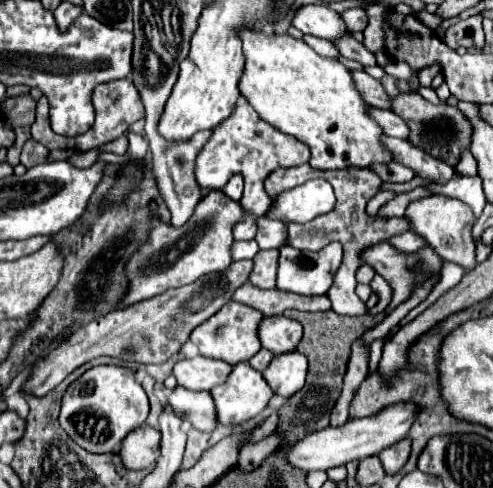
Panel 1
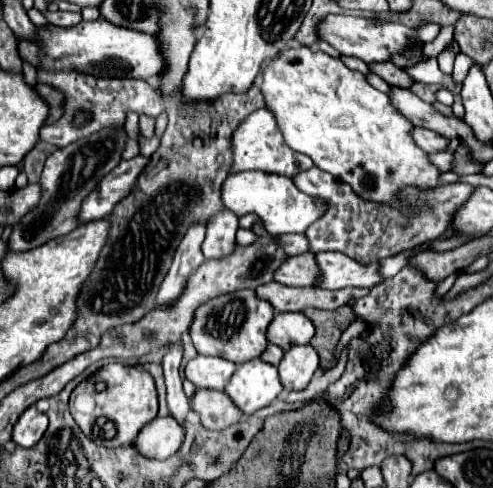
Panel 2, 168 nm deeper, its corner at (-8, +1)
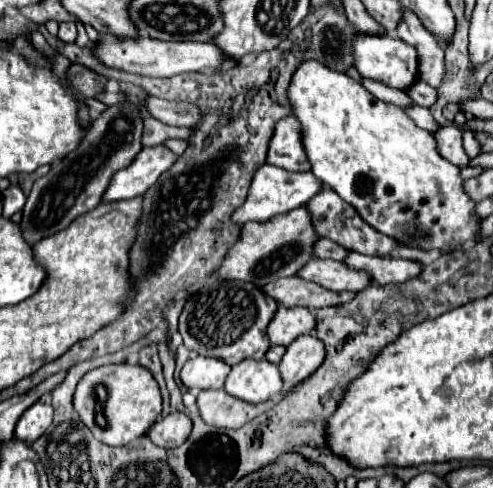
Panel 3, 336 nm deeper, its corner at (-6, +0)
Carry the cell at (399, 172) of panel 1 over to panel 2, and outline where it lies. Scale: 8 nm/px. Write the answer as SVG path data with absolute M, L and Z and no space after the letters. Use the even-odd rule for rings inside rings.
M440 151L440 153L430 153L428 159L430 159L432 165L436 165L440 171L450 171L450 167L452 167L452 153L444 153L444 151Z

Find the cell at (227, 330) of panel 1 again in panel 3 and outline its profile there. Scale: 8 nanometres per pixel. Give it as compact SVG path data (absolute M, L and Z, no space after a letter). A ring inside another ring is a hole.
M212 278L186 300L178 320L178 332L188 350L200 356L218 358L228 366L234 366L244 358L262 360L270 348L266 328L274 318L276 308L278 304L274 298L262 294L262 290L250 282Z

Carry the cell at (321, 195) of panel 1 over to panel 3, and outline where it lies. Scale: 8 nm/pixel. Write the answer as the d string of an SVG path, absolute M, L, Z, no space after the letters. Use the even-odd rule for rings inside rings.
M264 164L262 168L258 168L258 172L250 184L250 192L248 192L246 202L234 212L232 220L238 224L246 224L250 220L266 222L270 216L276 216L280 212L290 212L290 210L306 204L320 190L322 190L322 182L318 182L312 172L288 172L278 166Z

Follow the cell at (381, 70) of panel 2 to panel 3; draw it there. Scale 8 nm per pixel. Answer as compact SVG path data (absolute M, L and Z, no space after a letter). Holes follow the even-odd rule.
M416 82L410 90L408 90L408 96L418 104L418 106L424 106L424 108L430 108L436 100L438 100L438 92L434 88L430 88L428 84L422 84L422 82Z

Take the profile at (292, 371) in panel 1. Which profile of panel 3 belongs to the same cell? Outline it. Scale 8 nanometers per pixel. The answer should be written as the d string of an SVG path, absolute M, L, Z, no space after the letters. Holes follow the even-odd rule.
M312 334L296 338L288 346L288 350L278 366L282 380L284 380L284 388L290 390L296 384L304 382L310 374L314 374L320 368L320 364L324 362L324 356L326 356L326 350L324 350L324 344L320 338L316 338Z

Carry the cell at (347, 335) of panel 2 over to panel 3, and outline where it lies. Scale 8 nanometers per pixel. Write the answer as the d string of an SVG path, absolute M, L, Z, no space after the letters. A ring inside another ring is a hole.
M202 390L198 394L198 408L200 416L206 424L218 428L240 428L246 422L254 420L262 412L270 410L274 402L266 400L264 404L246 404L224 390Z

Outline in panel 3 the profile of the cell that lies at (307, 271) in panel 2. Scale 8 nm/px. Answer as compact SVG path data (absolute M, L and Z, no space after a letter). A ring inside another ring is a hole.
M320 258L312 260L310 266L304 266L298 272L298 276L336 292L342 292L342 290L360 292L372 284L370 274L366 274L364 270L354 270L354 268L348 268L344 262L320 260Z

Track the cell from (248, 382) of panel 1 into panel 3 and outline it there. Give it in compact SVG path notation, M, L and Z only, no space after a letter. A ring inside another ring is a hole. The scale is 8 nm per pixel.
M246 358L226 378L226 392L250 404L260 404L282 392L282 378L276 364Z

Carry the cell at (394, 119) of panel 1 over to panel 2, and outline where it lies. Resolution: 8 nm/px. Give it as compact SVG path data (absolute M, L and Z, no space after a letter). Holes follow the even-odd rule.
M412 127L412 137L414 137L416 145L420 145L420 149L424 149L426 153L444 151L444 149L448 147L448 139L444 139L440 133L436 133L436 131L430 131L430 129Z

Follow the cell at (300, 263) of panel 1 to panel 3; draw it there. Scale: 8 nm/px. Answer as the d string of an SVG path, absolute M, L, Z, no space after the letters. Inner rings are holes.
M352 252L344 260L356 270L366 270L378 284L400 284L414 280L422 274L422 264L418 260L390 258L390 256L366 256Z

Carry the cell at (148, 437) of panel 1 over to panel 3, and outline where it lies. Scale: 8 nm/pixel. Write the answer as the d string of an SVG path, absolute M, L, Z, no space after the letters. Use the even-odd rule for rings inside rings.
M172 412L166 418L158 420L148 436L160 448L178 448L186 442L192 432L192 420L182 412Z

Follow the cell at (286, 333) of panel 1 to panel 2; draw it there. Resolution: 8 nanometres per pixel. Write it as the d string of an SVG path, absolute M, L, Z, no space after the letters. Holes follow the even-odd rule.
M276 313L266 331L266 339L282 347L284 351L288 351L294 345L308 343L312 335L314 325L304 313Z

